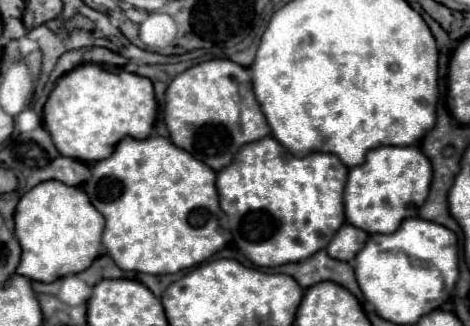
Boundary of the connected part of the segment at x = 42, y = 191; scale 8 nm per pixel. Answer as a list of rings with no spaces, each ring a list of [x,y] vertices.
[[[42,182],[26,192],[16,206],[16,238],[22,246],[22,260],[18,274],[38,280],[54,282],[56,278],[84,272],[102,250],[104,216],[92,206],[88,194],[64,182]]]

